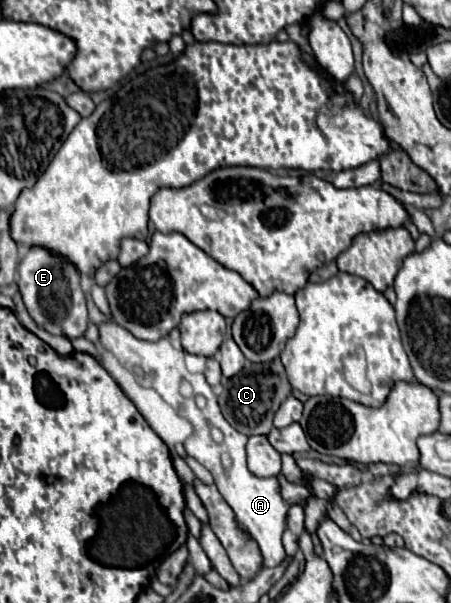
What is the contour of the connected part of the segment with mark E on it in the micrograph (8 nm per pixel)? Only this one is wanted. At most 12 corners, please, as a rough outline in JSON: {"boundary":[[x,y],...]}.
{"boundary":[[31,246],[17,286],[31,318],[51,334],[87,328],[81,272]]}

